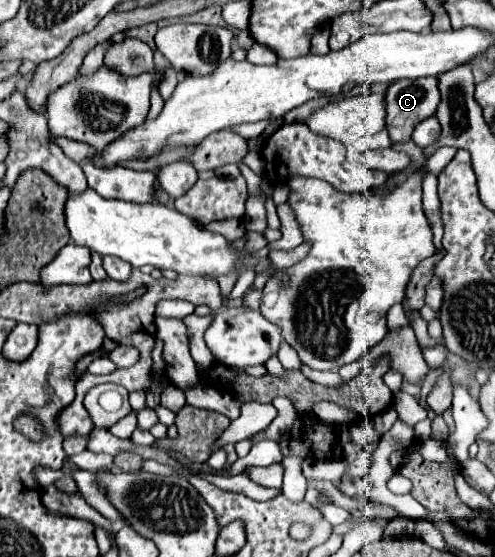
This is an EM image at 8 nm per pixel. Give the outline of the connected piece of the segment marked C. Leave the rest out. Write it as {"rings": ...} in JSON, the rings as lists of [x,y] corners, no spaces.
{"rings":[[[423,77],[417,81],[401,79],[387,87],[387,131],[393,143],[405,143],[411,141],[413,129],[417,123],[421,123],[427,117],[433,117],[439,105],[439,89],[437,89],[437,77]]]}

